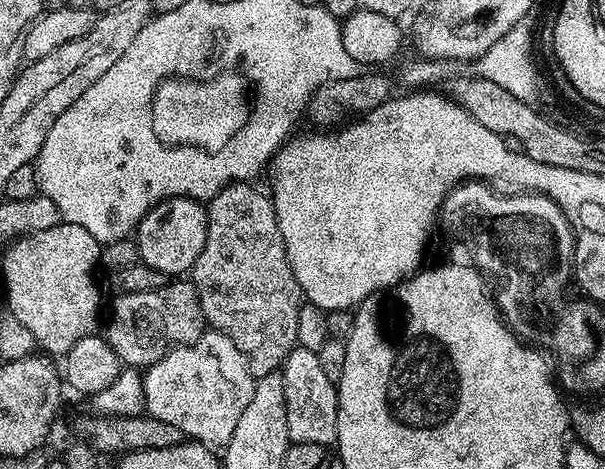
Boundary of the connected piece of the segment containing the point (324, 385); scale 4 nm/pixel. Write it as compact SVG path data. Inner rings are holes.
M296 347L281 366L285 383L285 415L292 445L297 443L317 443L334 446L337 442L337 411L339 410L339 390L328 380L321 367L317 353Z

